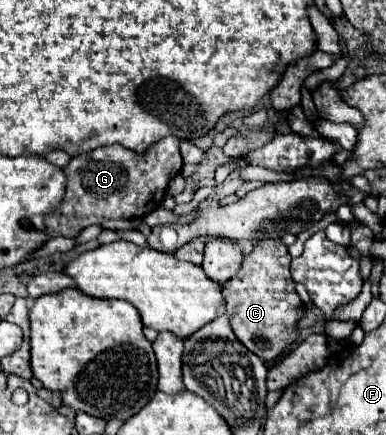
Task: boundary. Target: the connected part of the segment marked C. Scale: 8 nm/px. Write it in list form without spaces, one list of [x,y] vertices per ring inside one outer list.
[[[264,239],[246,255],[236,277],[226,281],[226,315],[240,343],[270,363],[278,359],[292,343],[298,341],[298,323],[306,315],[306,307],[296,293],[290,277],[290,253],[280,239]]]

